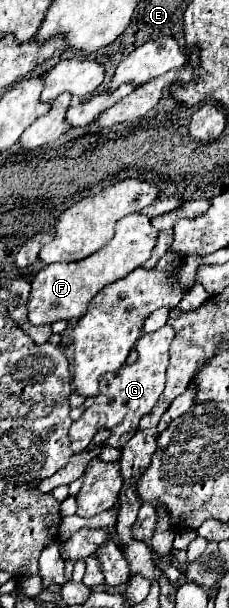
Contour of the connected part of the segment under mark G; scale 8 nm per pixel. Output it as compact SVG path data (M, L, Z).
M165 324L163 328L151 332L151 334L143 334L137 340L137 362L133 364L125 364L121 366L121 370L117 370L115 374L105 374L105 378L101 378L101 392L95 398L93 406L87 408L83 412L83 416L73 422L69 436L71 436L71 448L75 452L85 450L95 432L99 428L107 428L111 432L107 444L115 446L115 448L123 448L125 442L129 442L129 438L135 434L137 430L137 422L141 420L141 416L145 416L159 400L161 392L163 392L163 384L165 384L165 368L169 362L169 344L175 336L175 330Z

